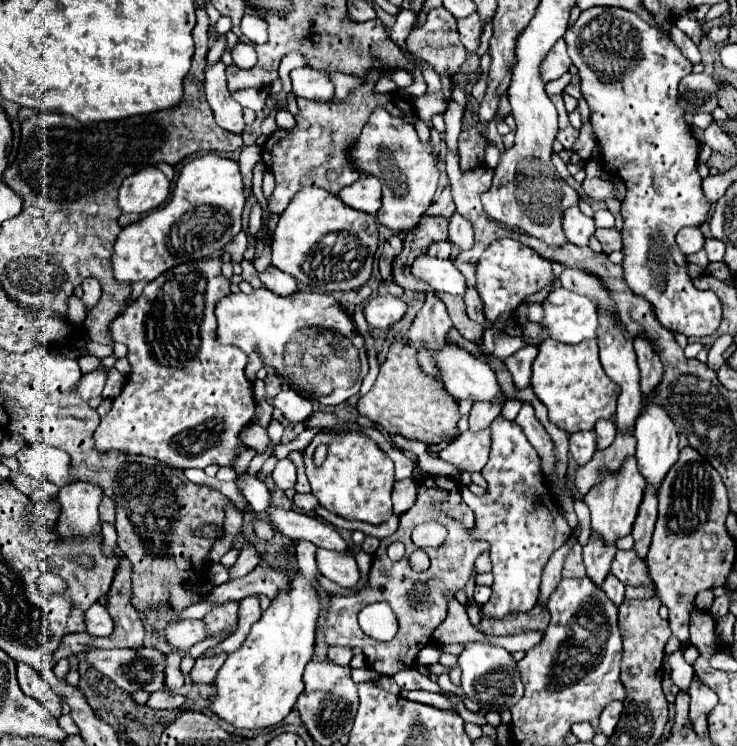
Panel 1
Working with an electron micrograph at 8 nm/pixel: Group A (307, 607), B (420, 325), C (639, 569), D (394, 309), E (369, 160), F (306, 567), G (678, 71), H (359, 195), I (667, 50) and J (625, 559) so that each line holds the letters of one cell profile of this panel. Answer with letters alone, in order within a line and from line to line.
A F
B
C J
D
E
G I
H

